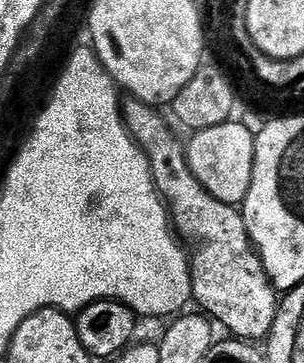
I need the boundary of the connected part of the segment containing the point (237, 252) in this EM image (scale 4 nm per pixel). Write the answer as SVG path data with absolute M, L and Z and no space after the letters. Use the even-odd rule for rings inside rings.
M128 99L123 102L122 112L124 124L127 125L129 133L136 141L136 144L144 150L148 162L152 164L152 178L156 183L156 189L164 198L169 210L170 219L175 230L181 238L189 237L196 241L196 250L191 250L190 264L192 267L192 301L197 305L217 326L225 325L231 336L236 339L243 339L249 343L260 343L267 338L268 333L274 327L274 319L278 308L278 290L272 285L272 281L266 275L264 264L259 256L251 255L250 242L248 240L248 228L244 222L243 212L235 205L227 205L202 187L198 179L194 179L194 171L188 162L188 150L185 142L176 138L174 130L168 126L169 118L163 117L159 108L150 106L145 101Z

